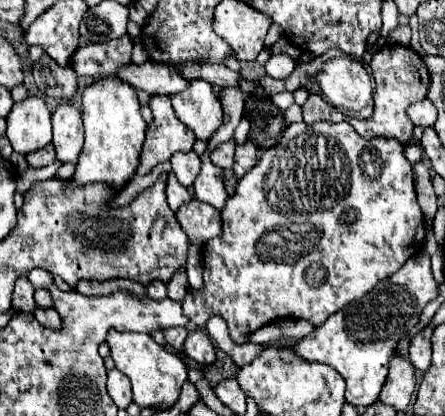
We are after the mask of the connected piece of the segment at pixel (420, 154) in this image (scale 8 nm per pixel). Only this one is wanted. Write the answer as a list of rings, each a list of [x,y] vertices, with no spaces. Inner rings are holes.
[[[417,142],[417,144],[407,144],[405,146],[405,156],[407,156],[407,160],[411,160],[411,164],[415,164],[417,160],[425,158],[425,152],[423,152],[421,144]]]

